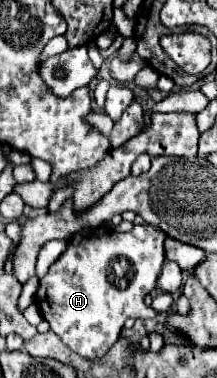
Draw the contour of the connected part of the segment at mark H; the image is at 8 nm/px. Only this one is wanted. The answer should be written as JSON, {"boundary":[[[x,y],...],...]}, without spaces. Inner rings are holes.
{"boundary":[[[134,225],[130,233],[114,233],[112,229],[96,227],[74,233],[68,239],[66,251],[50,265],[50,271],[40,279],[34,303],[38,305],[42,317],[50,323],[50,329],[68,345],[74,353],[86,359],[100,359],[118,341],[118,335],[128,317],[152,319],[158,313],[144,303],[146,293],[156,289],[156,279],[164,263],[164,231],[152,225]]]}

